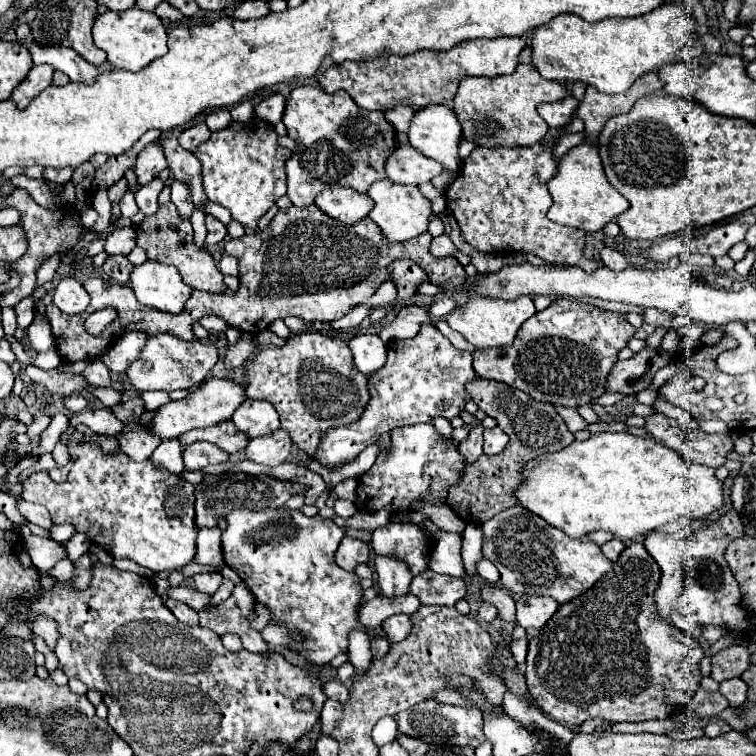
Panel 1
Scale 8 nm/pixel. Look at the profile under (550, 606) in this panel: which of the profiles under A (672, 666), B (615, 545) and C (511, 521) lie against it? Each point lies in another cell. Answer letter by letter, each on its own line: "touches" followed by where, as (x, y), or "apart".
A: touches (550, 617)
B: apart
C: touches (540, 595)

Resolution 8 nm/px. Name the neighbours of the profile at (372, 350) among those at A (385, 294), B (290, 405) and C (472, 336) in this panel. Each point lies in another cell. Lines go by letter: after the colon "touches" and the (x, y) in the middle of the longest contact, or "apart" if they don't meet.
A: apart
B: touches (354, 363)
C: apart

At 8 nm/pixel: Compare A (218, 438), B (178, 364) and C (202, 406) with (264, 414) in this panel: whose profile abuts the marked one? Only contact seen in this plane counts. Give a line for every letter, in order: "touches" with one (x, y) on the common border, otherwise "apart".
A: touches (240, 429)
B: apart
C: touches (237, 407)

